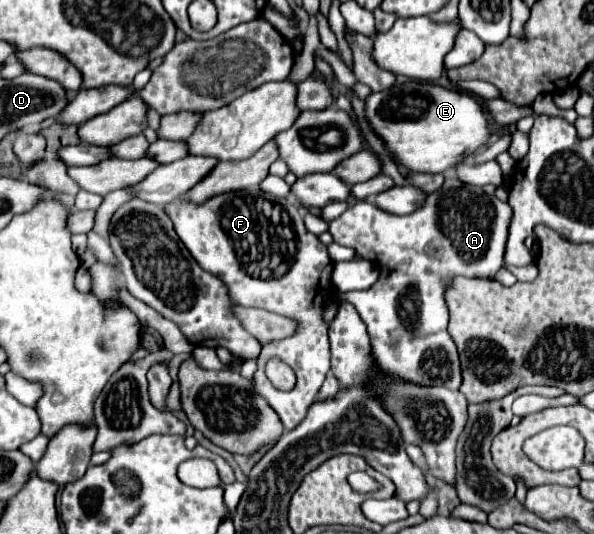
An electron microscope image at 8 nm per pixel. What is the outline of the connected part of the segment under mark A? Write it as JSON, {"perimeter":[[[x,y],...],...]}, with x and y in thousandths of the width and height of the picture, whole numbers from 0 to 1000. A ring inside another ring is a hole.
{"perimeter":[[[763,330],[749,333],[739,356],[719,363],[695,401],[665,404],[601,375],[554,419],[567,457],[598,464],[611,485],[631,481],[638,494],[638,524],[614,547],[584,547],[581,562],[601,577],[618,607],[625,663],[645,704],[655,700],[655,708],[675,708],[702,723],[742,719],[773,730],[779,712],[776,678],[766,640],[753,625],[749,539],[766,517],[833,521],[847,494],[857,408],[854,378],[820,367],[806,348],[779,345]],[[715,622],[726,625],[715,629]],[[662,625],[685,629],[662,640]]]}

